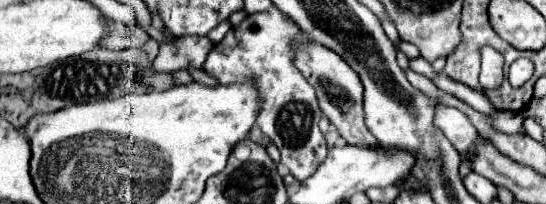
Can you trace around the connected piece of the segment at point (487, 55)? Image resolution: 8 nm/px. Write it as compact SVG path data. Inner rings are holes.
M483 48L481 52L481 71L479 82L482 88L498 88L503 81L504 59L493 48Z

